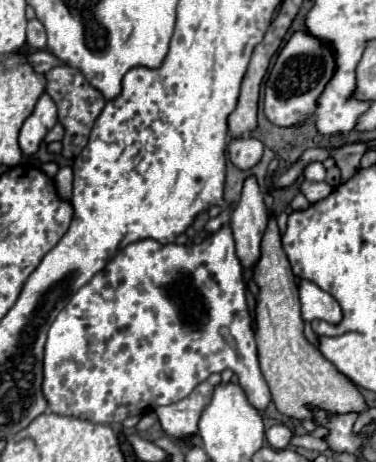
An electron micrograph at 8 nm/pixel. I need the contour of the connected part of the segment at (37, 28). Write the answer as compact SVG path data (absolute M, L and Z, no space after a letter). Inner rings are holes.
M39 19L29 21L29 25L27 25L27 43L33 49L45 49L47 33L45 33L45 27L43 27L43 23Z

